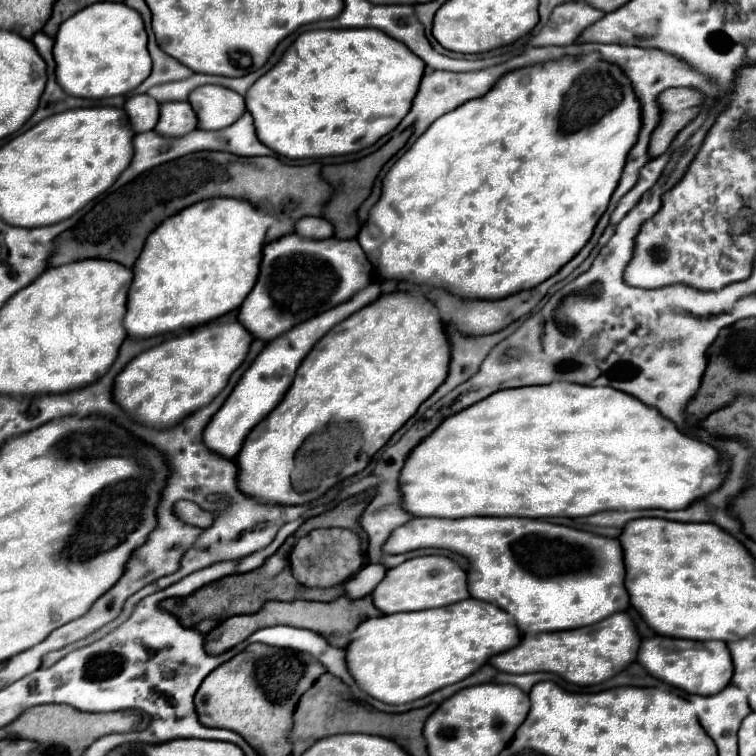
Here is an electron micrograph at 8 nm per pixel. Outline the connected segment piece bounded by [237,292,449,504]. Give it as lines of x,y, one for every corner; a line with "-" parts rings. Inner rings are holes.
411,292
381,294
375,302
339,322
313,346
297,368
297,376
285,398
251,430
237,454
241,490
253,498
285,504
305,504
319,498
339,480
361,472
373,454
445,382
447,372
449,338
435,306

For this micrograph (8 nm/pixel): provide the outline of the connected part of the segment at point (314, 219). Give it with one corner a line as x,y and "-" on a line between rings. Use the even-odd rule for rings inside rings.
307,216
307,218
301,218
295,226
295,232
305,236
305,238
329,238
333,236
333,224
329,220
325,220
323,216

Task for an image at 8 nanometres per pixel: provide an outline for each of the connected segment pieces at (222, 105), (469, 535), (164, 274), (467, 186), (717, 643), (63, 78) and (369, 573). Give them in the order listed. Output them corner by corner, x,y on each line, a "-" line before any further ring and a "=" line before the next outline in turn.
205,84
193,90
189,94
189,104
197,114
197,128
201,130
221,130
231,126
245,112
241,94
215,84
=
467,517
459,520
447,518
413,518
405,526
393,530
387,538
385,554
403,554
419,548
445,548
457,552
469,560
467,582
471,598
489,602
509,612
521,634
571,630
601,622
603,618
625,612
629,608
629,596
625,594
623,578
623,550
619,540
597,536
591,532
575,530
569,526
551,524
545,520
519,517
=
209,198
169,216
145,242
129,290
125,330
133,338
189,330
241,306
257,282
267,214
239,198
=
563,56
561,60
549,60
507,72
493,84
493,88
475,100
461,104
457,110
443,114
433,126
417,138
417,142
391,166
383,180
383,194
369,212
369,220
363,224
357,240
369,260
377,268
383,280
411,280
413,284
435,284
447,290
457,290
465,298
505,298
517,290
535,288
549,276
553,276
563,264
567,264
591,238
593,228
609,206
615,192
627,154
635,146
641,130
641,104
633,92
631,80
617,64
599,60
597,56
=
651,636
643,638
637,654
637,662
661,682
685,690
689,694
717,694
723,690
733,676
733,662
731,654
721,640
679,640
669,636
=
97,2
65,20
55,36
53,56
57,62
57,84
77,98
125,96
151,74
141,14
123,2
=
369,564
369,566
361,568
353,578
349,578
345,582
345,596
351,600
357,600
357,598
371,594
373,588
383,580
385,572
387,570
381,564

